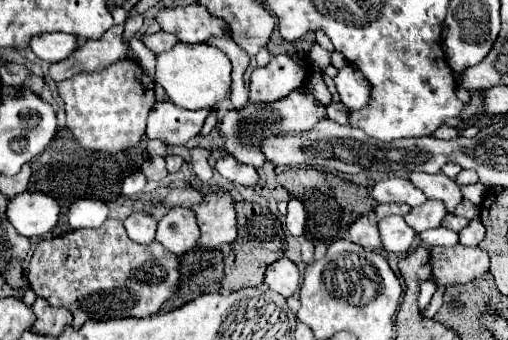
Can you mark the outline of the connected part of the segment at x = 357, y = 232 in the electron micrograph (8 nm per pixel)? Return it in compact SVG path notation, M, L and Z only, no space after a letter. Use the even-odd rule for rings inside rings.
M366 215L358 217L352 225L350 225L350 237L354 243L362 245L364 249L378 249L382 245L382 239L378 235L378 225L372 223Z

